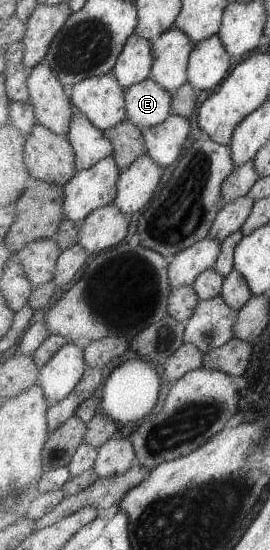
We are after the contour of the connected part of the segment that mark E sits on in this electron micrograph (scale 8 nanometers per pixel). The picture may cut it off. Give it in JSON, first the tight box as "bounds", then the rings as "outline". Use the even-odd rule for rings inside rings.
{"bounds":[125,79,173,130],"outline":[[[146,79],[125,92],[127,118],[142,130],[161,125],[173,114],[173,96],[159,82]]]}

